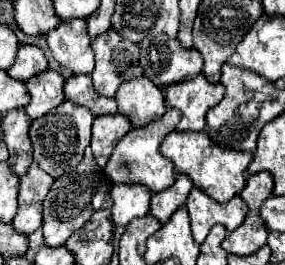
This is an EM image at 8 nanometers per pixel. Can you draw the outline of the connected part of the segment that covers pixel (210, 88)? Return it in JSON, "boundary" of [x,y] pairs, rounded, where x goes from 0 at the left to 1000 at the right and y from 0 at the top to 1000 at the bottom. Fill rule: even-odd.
{"boundary":[[[712,279],[586,325],[579,340],[586,400],[628,408],[642,430],[635,460],[621,468],[621,491],[705,498],[719,483],[726,415],[768,392],[782,355],[789,325],[775,309],[740,317]]]}

